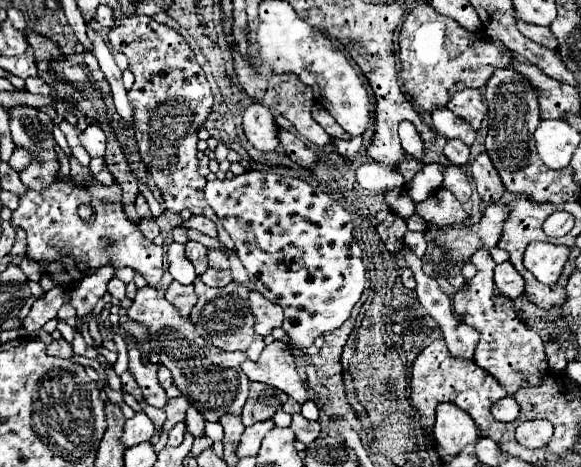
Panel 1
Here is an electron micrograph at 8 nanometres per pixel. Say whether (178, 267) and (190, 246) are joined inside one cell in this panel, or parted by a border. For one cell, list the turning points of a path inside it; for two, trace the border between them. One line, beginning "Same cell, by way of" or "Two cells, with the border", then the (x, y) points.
Two cells, with the border (184, 245), (186, 260), (189, 260), (193, 264), (193, 267), (195, 268), (195, 271), (197, 272), (198, 276)

